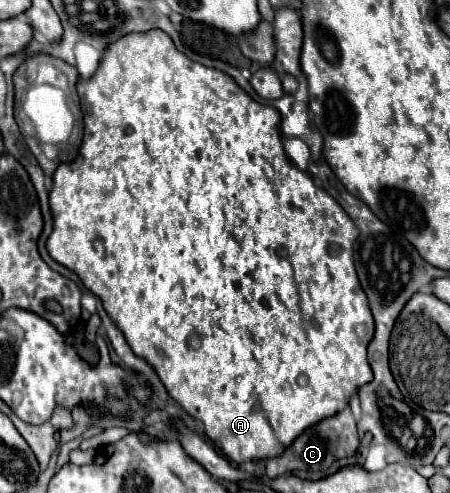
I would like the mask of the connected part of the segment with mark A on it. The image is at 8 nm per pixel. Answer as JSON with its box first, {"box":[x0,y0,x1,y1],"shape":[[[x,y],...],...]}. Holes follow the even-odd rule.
{"box":[46,31,374,465],"shape":[[[148,31],[148,33],[140,33],[140,35],[126,35],[124,39],[112,43],[106,49],[104,59],[102,59],[98,71],[94,73],[94,77],[90,81],[78,81],[78,95],[80,95],[80,103],[82,103],[82,111],[84,111],[84,139],[82,139],[82,147],[80,147],[80,157],[74,163],[70,163],[70,165],[64,165],[64,163],[58,165],[58,169],[56,169],[54,177],[52,177],[54,179],[54,187],[50,191],[50,209],[52,209],[52,215],[54,215],[54,231],[48,237],[48,241],[46,241],[46,249],[48,249],[50,257],[54,261],[58,261],[60,265],[68,267],[70,271],[74,271],[82,279],[86,289],[90,289],[96,297],[100,297],[106,313],[120,327],[120,331],[124,333],[124,337],[126,337],[128,345],[132,347],[132,351],[136,355],[144,357],[156,369],[156,373],[162,379],[162,383],[166,385],[168,393],[186,409],[188,415],[192,415],[194,419],[202,421],[206,437],[210,441],[216,441],[220,445],[222,453],[230,461],[234,461],[236,465],[242,465],[246,461],[262,461],[262,459],[280,457],[296,441],[296,437],[300,437],[308,427],[314,427],[322,419],[328,419],[328,417],[344,411],[344,407],[350,403],[352,395],[356,395],[362,385],[372,381],[372,369],[370,369],[366,353],[368,353],[368,345],[370,345],[370,341],[374,337],[374,317],[372,317],[372,311],[370,311],[370,305],[368,305],[368,297],[366,297],[366,293],[360,287],[360,281],[358,281],[358,275],[356,275],[356,269],[354,269],[354,259],[352,259],[352,243],[358,237],[358,227],[346,215],[346,211],[322,187],[314,185],[312,177],[306,171],[300,171],[288,159],[288,155],[284,153],[284,147],[282,147],[280,131],[278,131],[280,113],[274,107],[256,103],[226,73],[190,61],[186,55],[182,55],[174,47],[172,39],[168,35],[164,35],[164,31]],[[192,335],[200,337],[200,345],[198,347],[190,347],[190,337]]]}

